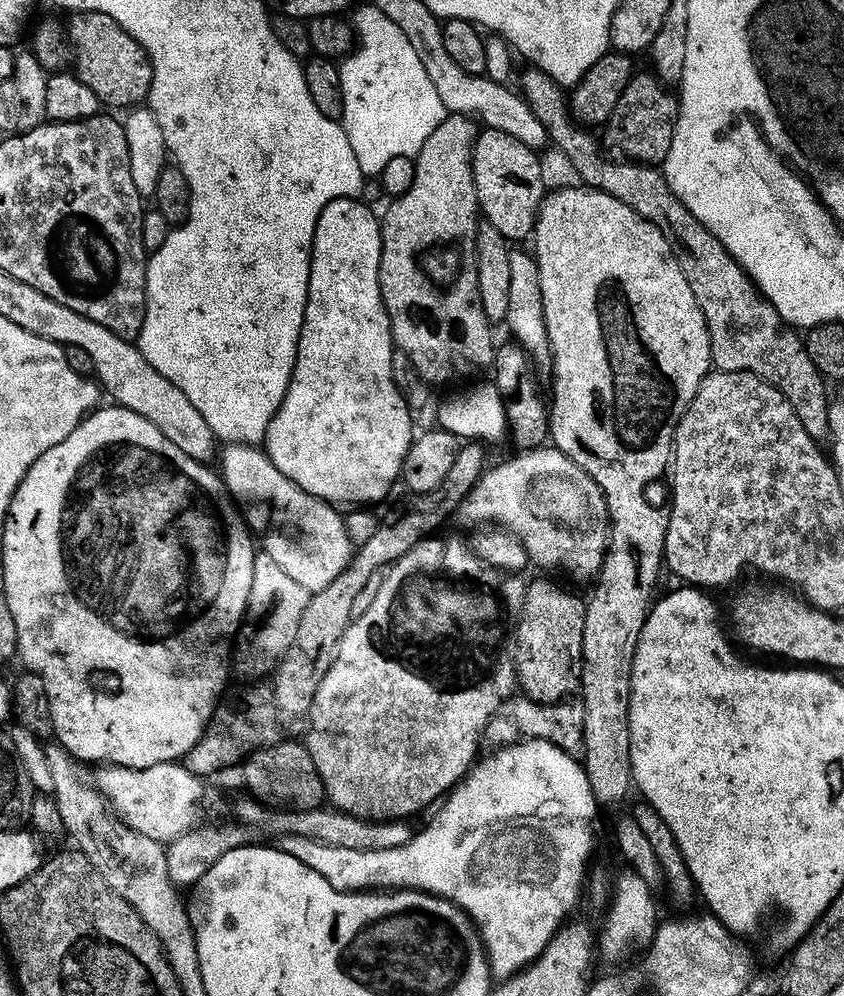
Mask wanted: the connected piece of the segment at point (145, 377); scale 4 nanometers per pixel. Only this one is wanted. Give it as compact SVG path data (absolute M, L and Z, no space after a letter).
M101 324L85 329L82 343L87 354L93 359L95 379L102 388L104 383L105 390L116 399L113 401L134 414L142 414L146 422L154 422L154 426L158 426L158 430L162 430L162 434L170 438L170 442L174 442L174 446L178 446L182 454L201 462L211 461L211 456L213 455L213 459L217 455L218 441L206 418L202 418L202 414L194 410L190 398L186 398L186 394L182 394L182 390L178 390L174 382L162 378L162 374L158 374L158 370L154 370L154 366L150 366L150 362L142 358L135 343L114 334Z

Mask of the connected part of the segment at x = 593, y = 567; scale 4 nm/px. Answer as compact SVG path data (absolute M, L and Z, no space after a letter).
M543 446L533 448L532 451L521 451L518 456L512 456L505 464L500 464L497 468L489 467L481 476L477 484L472 487L471 494L461 502L458 509L459 515L464 515L472 524L480 524L478 526L487 525L487 520L497 520L497 525L503 526L509 532L512 532L524 543L525 550L533 561L540 564L561 564L568 572L573 572L576 576L595 577L600 571L600 563L604 561L604 549L608 543L608 533L602 530L602 522L608 519L608 507L604 501L604 495L600 493L600 488L594 482L594 478L590 474L586 474L586 470L582 470L570 458L566 458L566 454L562 454L555 446Z

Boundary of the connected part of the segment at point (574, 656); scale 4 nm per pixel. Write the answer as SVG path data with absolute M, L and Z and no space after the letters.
M546 578L526 585L523 608L516 627L517 685L521 693L538 703L569 699L581 687L585 640L585 601Z

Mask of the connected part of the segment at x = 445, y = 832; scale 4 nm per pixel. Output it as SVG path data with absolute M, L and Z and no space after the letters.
M521 739L517 743L506 744L490 752L492 753L485 760L477 759L468 769L464 779L447 793L443 803L435 809L436 817L421 832L419 829L413 834L405 844L394 846L394 850L350 850L347 846L319 844L318 841L303 838L301 835L283 835L279 839L281 842L278 842L278 846L281 851L298 858L304 865L318 874L322 874L322 878L326 878L326 882L330 882L330 886L334 886L334 890L339 892L415 888L421 892L428 892L432 896L441 896L443 900L451 900L453 904L463 908L472 917L472 923L476 925L476 931L480 933L480 942L484 945L484 955L488 957L491 975L496 978L513 976L540 956L544 947L552 940L552 935L560 929L561 924L565 923L566 917L569 915L567 912L575 906L580 892L582 896L582 889L586 884L584 863L587 862L588 855L592 852L592 823L596 820L598 805L590 790L590 782L584 772L583 763L573 753L552 744L548 739Z

